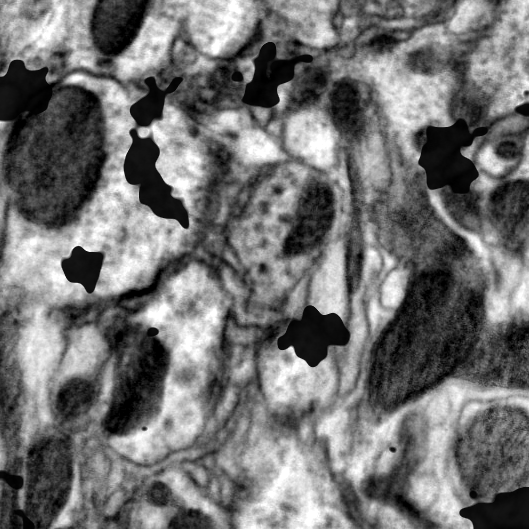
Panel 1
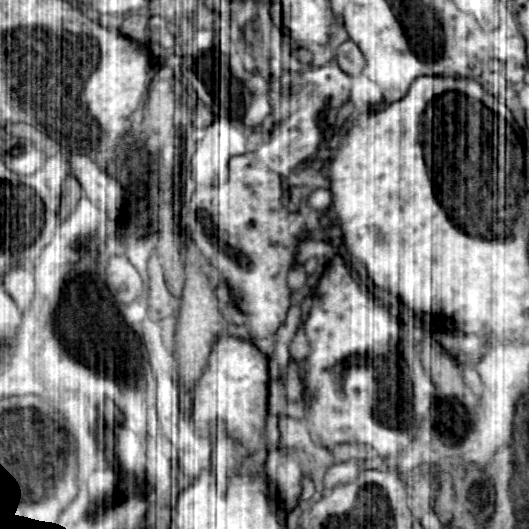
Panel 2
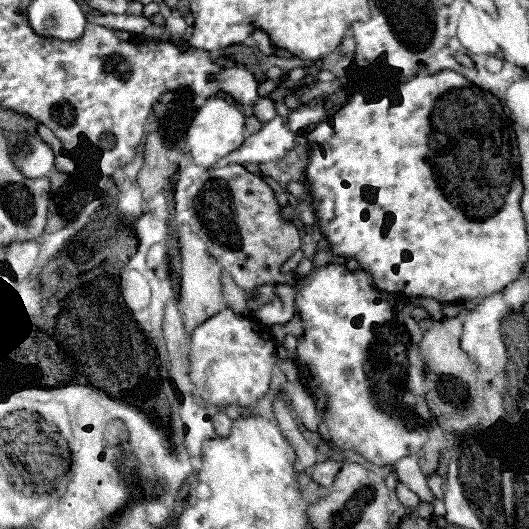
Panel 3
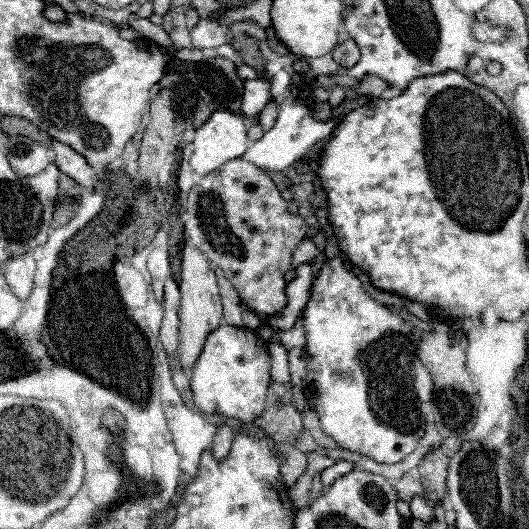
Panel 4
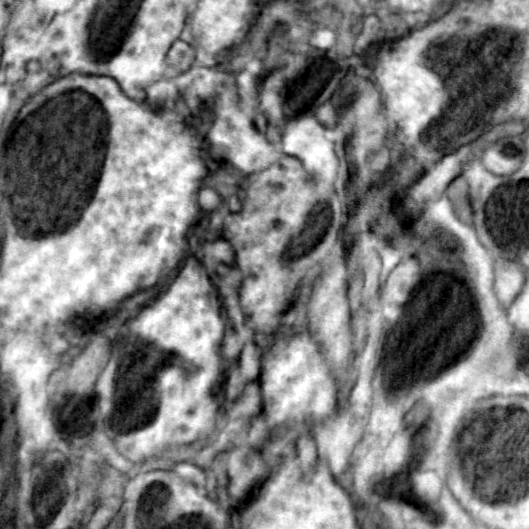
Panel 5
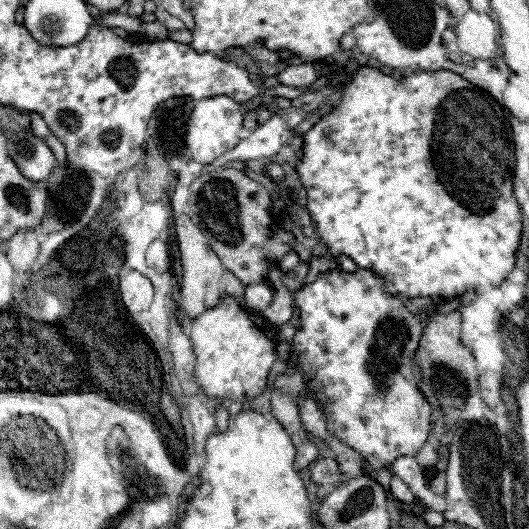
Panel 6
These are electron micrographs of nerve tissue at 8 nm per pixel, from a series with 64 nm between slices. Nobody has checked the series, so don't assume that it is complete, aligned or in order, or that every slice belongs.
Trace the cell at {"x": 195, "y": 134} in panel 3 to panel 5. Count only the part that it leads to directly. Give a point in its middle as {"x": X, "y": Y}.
{"x": 304, "y": 138}

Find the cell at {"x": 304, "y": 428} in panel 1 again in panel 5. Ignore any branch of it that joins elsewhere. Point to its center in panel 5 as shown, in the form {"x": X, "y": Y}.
{"x": 305, "y": 448}

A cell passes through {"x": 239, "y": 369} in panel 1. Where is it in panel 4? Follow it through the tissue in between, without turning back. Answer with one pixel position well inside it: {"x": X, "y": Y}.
{"x": 280, "y": 372}

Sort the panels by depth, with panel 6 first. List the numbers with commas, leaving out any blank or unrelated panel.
6, 3, 1, 4, 5, 2

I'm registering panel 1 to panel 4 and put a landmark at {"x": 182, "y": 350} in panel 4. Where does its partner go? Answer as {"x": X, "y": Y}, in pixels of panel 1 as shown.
{"x": 346, "y": 350}

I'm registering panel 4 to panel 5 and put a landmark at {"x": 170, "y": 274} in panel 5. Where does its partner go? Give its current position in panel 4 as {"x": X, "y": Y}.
{"x": 358, "y": 274}

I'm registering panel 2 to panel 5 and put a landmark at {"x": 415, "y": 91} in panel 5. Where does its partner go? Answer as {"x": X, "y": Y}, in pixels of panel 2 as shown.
{"x": 113, "y": 91}

